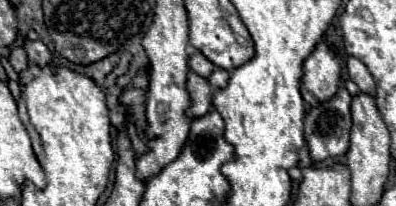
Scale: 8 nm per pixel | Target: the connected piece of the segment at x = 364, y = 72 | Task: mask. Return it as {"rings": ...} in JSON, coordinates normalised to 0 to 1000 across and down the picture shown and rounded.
{"rings":[[[879,277],[879,354],[884,354],[884,383],[909,422],[914,451],[924,461],[949,461],[949,403],[944,383],[934,374],[934,345],[924,335],[924,316],[894,277]]]}

